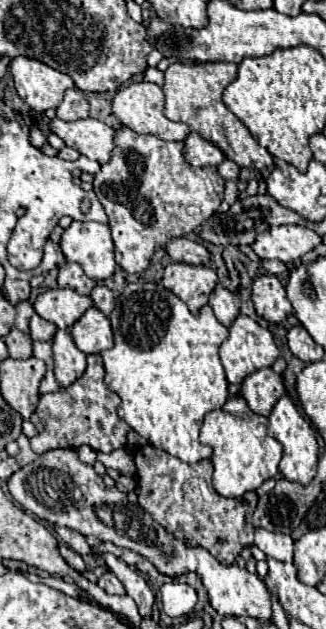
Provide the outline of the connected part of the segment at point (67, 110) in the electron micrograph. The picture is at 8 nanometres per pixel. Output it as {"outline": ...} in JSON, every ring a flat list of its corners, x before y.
{"outline":[[75,87,65,91,65,97,57,107,57,117,63,121,77,121,89,117,89,103,85,99,85,93]]}

